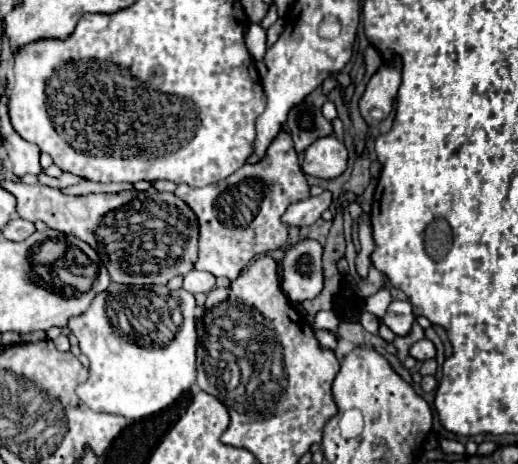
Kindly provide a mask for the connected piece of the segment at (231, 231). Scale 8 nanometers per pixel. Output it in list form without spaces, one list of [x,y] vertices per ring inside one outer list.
[[[280,131],[262,161],[242,165],[230,177],[206,187],[188,187],[182,183],[174,193],[192,207],[200,223],[200,255],[196,269],[232,281],[254,257],[286,245],[288,227],[280,217],[288,205],[310,197],[310,187],[300,169],[292,137]]]

